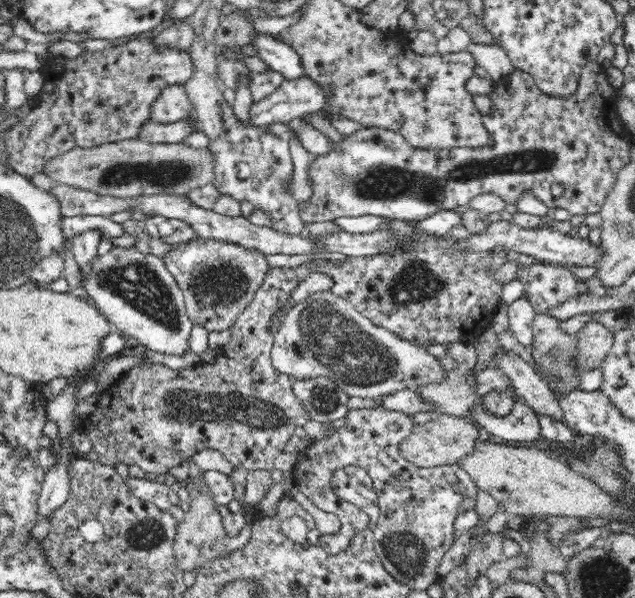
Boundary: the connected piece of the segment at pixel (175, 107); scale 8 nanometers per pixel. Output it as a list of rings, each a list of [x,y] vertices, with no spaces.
[[[183,85],[165,87],[151,105],[150,120],[162,125],[170,125],[193,116],[194,107]]]

